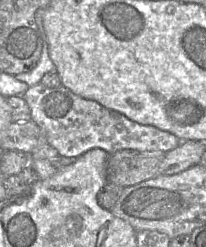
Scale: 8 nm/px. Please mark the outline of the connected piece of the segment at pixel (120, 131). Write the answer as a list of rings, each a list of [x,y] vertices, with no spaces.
[[[41,83],[29,86],[23,98],[29,105],[31,121],[40,127],[47,142],[64,157],[78,158],[94,148],[103,149],[109,154],[121,150],[169,152],[181,144],[174,134],[135,122],[96,101],[74,94],[63,85],[53,88]]]

